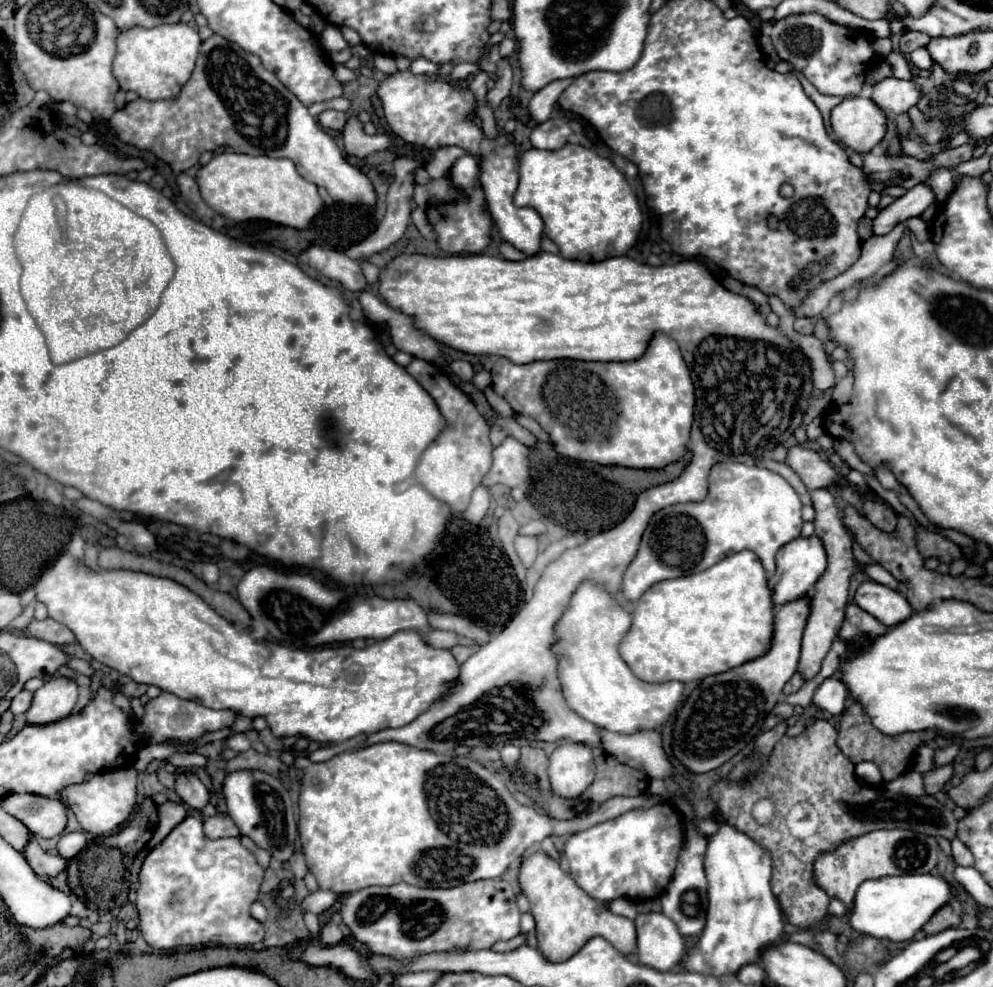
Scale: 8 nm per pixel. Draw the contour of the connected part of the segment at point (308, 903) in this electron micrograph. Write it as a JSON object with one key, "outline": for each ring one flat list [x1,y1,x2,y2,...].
{"outline":[[326,890,312,892,312,894,310,894,308,898,304,898,304,902,302,902,302,914,304,914,304,912,322,914,322,912,326,912,334,902,336,902,336,894,334,894,334,892,326,892]]}

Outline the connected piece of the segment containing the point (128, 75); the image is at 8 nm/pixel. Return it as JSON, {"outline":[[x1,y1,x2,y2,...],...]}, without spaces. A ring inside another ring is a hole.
{"outline":[[166,24,152,30,142,30,140,26,118,32,118,54,114,58,114,76,124,92,132,90,144,100,164,100,176,98,184,82,192,76,196,58,200,54,200,36,192,24]]}

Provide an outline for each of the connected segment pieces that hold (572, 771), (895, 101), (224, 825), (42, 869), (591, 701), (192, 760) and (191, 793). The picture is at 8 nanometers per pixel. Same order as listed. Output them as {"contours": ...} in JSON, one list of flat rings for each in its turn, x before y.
{"contours":[[[560,744,548,766,552,790,560,798,578,798,594,782,594,756,584,744]],[[886,78,872,86,870,98,876,102,876,106,880,106,880,110,890,114,902,114,916,106,920,98,920,88,910,80]],[[218,814,204,820,206,838,224,838,224,836,240,836,236,824,226,814]],[[33,836,28,841,28,846,26,846,26,860,30,864,30,868,46,878,46,880,52,880,56,878,60,872,64,872,68,865,67,860,61,858,59,855,52,856,49,852,46,852,38,846,38,843,34,840]],[[584,582,578,586,570,600,570,608,556,624,556,636,558,644,554,644,556,654,560,656,560,682,562,692,568,702,568,706,584,720,612,732,620,734,632,734,632,730,660,730,660,724,664,724,670,714,678,708,684,684,682,682,664,682,664,684,648,684,636,678,628,664,620,658,618,646,624,640,624,634,628,634,628,626,632,626,632,616,600,586,594,586,592,582]],[[176,752,170,758,166,758,166,762,174,764,176,768,188,768,188,766,206,766,206,758,200,756,198,752]],[[178,774,176,776,176,792,190,808,196,808,196,810,202,810,210,800,210,792,198,780,196,774]]]}

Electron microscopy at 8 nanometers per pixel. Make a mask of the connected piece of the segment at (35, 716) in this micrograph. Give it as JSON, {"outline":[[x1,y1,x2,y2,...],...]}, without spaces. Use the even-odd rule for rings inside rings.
{"outline":[[52,678,34,692,32,706,26,712,26,724,46,726,70,716,78,700,78,686,70,678]]}

